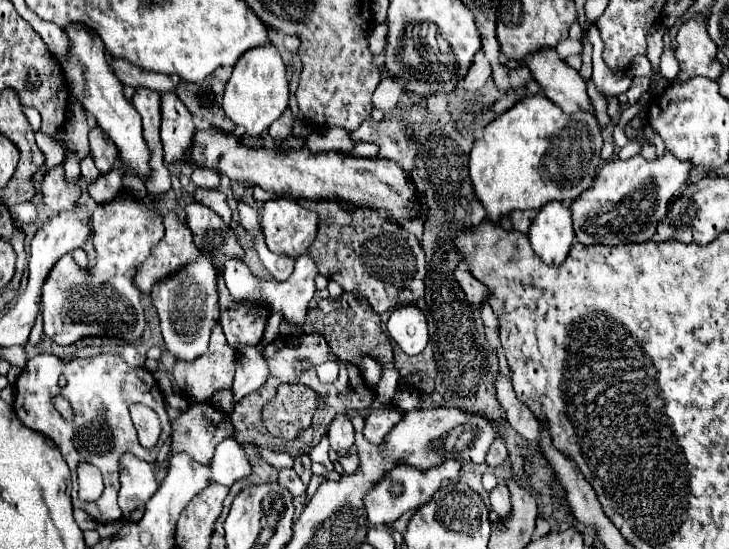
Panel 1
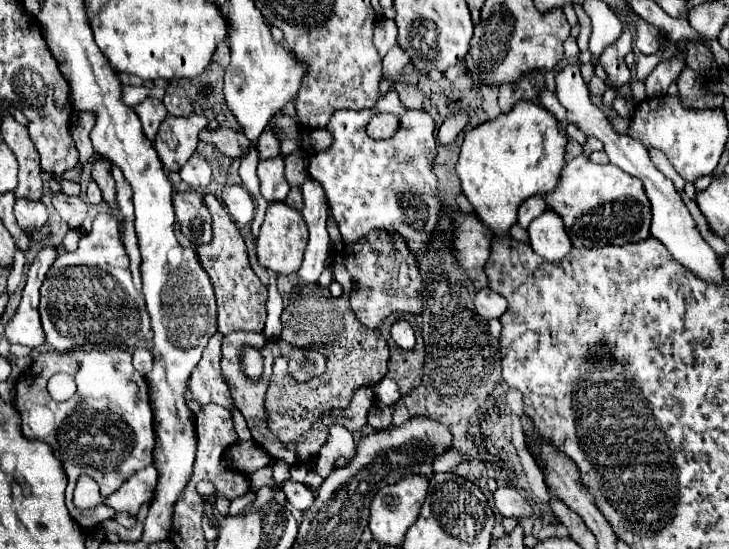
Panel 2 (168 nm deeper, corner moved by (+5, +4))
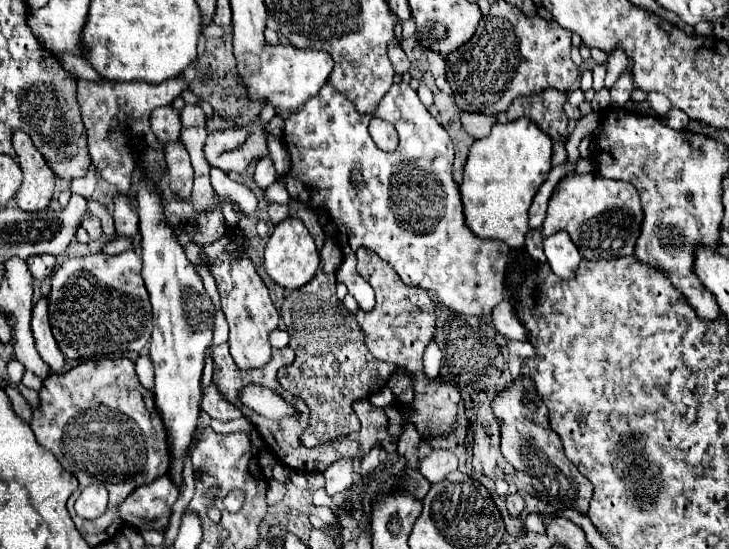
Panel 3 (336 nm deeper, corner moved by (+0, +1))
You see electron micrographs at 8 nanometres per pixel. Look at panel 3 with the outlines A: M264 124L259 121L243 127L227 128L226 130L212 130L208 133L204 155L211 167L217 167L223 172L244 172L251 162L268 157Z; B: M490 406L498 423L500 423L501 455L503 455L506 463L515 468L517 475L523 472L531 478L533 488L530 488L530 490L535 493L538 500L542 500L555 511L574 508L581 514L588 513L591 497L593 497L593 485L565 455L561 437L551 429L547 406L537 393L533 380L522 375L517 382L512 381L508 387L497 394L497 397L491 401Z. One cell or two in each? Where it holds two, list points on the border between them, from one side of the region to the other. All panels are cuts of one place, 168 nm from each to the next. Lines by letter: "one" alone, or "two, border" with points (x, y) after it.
A: one
B: one

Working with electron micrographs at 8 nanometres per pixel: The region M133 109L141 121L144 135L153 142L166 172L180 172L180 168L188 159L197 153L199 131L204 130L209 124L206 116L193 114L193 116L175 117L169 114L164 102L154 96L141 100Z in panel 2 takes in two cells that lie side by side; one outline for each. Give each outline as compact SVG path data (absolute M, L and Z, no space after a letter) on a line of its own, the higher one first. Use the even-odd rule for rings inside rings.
M148 96L147 99L141 100L133 109L141 121L144 135L149 141L154 142L160 124L169 114L164 102L154 96Z
M199 114L185 117L166 115L153 142L166 172L180 172L188 159L197 153L199 131L208 124L206 116Z

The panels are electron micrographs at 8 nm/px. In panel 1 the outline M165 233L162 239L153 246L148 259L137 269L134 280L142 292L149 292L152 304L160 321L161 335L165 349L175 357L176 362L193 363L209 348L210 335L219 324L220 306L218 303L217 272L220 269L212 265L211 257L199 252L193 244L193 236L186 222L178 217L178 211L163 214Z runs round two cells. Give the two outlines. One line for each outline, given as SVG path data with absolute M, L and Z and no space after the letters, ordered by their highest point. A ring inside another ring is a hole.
M178 211L163 214L162 221L164 236L153 246L148 259L137 269L134 277L137 288L142 292L150 292L155 283L177 273L202 254L193 244L186 222L179 219Z
M201 254L177 273L155 283L149 292L160 321L165 349L175 357L176 362L193 363L209 348L210 335L220 319L218 271L220 269L212 265L211 257Z

